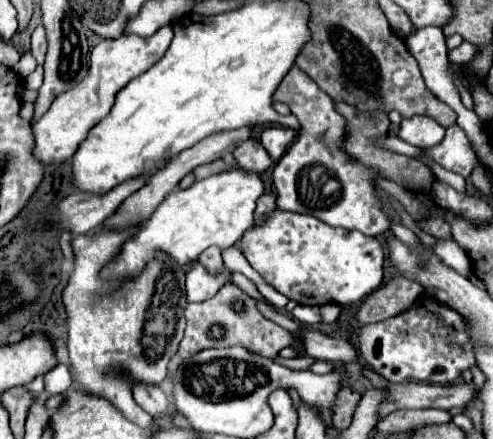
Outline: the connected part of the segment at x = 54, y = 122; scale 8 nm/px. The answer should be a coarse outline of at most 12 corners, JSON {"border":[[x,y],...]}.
{"border":[[172,26],[103,39],[88,76],[31,125],[34,158],[72,158],[116,92],[160,60]]}

